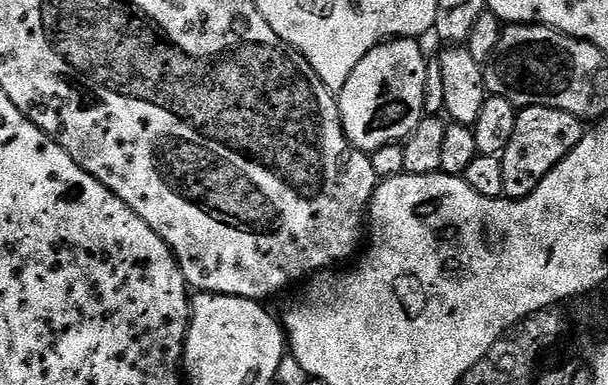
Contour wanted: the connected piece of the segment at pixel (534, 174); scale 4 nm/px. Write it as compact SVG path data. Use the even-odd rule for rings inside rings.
M525 107L519 111L517 129L502 153L505 169L504 196L509 199L524 199L541 185L541 181L581 141L585 134L584 120L573 117L561 109L548 107Z

